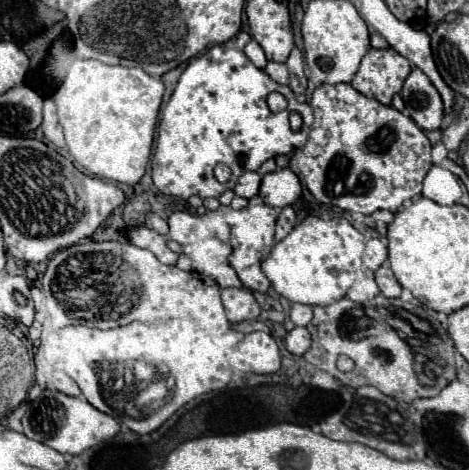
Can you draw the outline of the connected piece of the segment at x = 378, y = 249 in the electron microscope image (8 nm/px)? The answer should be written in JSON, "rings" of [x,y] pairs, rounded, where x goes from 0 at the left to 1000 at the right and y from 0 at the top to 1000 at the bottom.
{"rings":[[[785,509],[780,517],[780,530],[776,530],[776,543],[772,543],[772,555],[776,555],[776,568],[802,577],[806,568],[814,568],[827,551],[827,526],[819,521],[819,513],[810,509]]]}

